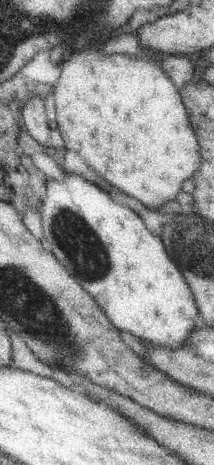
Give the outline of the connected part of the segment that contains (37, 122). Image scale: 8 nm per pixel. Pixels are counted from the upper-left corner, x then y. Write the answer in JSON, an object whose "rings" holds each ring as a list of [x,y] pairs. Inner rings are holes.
{"rings":[[[29,98],[20,109],[22,124],[25,131],[36,141],[36,143],[51,151],[50,129],[46,124],[46,115],[44,115],[44,100],[42,98]]]}

